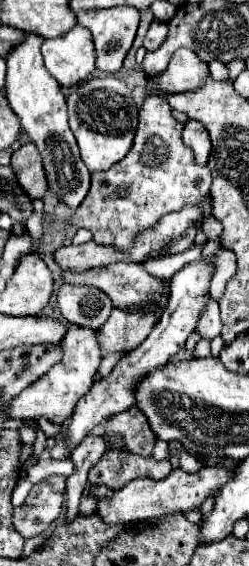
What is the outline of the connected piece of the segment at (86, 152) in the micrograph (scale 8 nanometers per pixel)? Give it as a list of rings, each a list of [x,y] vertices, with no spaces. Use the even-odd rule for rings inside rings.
[[[115,76],[93,78],[79,86],[67,98],[69,126],[77,138],[81,158],[89,172],[109,170],[113,164],[125,158],[131,150],[137,130],[137,104],[131,98],[131,90]]]

